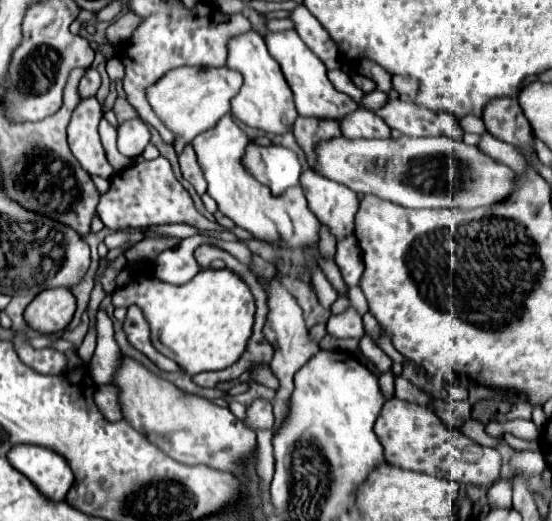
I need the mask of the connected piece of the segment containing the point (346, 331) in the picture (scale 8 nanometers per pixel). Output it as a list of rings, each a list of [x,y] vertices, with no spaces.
[[[353,308],[339,316],[331,316],[327,322],[327,332],[335,338],[357,338],[357,340],[361,340],[365,334],[363,320]]]

